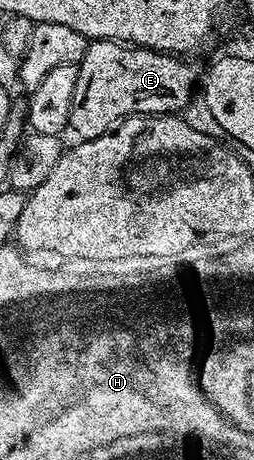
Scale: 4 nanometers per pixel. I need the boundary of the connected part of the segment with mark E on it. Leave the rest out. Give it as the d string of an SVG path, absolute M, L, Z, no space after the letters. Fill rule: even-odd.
M94 40L86 47L81 63L77 65L75 95L71 97L69 128L78 141L94 140L110 131L126 116L167 116L180 113L194 99L193 87L199 84L199 68L188 64L188 59L177 54L156 52L115 40Z

